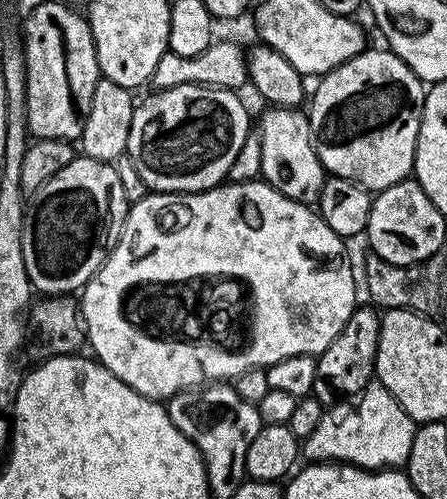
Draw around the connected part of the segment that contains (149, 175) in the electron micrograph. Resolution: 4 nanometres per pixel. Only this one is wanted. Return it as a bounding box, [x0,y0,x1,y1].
[126,85,250,193]

